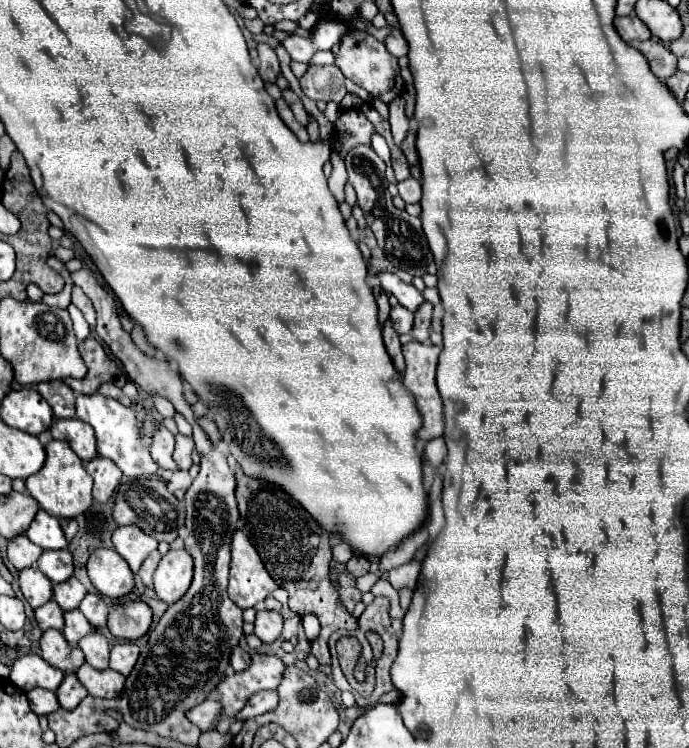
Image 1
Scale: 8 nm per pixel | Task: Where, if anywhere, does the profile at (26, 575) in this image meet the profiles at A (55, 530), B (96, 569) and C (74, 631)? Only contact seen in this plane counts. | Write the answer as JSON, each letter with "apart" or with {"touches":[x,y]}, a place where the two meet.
{"A":"apart","B":"apart","C":"apart"}

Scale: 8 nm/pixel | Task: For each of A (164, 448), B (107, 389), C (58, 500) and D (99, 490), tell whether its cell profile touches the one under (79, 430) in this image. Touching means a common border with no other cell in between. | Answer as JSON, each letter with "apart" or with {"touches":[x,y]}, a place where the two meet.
{"A":"apart","B":"apart","C":{"touches":[70,448]},"D":{"touches":[92,459]}}

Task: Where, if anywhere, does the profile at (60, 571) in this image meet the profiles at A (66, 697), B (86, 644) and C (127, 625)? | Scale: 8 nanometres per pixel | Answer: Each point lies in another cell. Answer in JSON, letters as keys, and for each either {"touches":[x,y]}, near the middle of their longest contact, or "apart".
{"A":"apart","B":"apart","C":"apart"}

